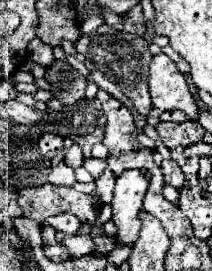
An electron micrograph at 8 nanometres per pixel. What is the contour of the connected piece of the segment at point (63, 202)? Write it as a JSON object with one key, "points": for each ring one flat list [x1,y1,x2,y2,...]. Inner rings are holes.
{"points":[[53,184,19,190,19,206,27,218,37,220,39,224,43,224,49,216,63,212,71,212,81,222,93,224,99,214,99,208,95,206,95,200,91,196,81,194,75,188]]}

